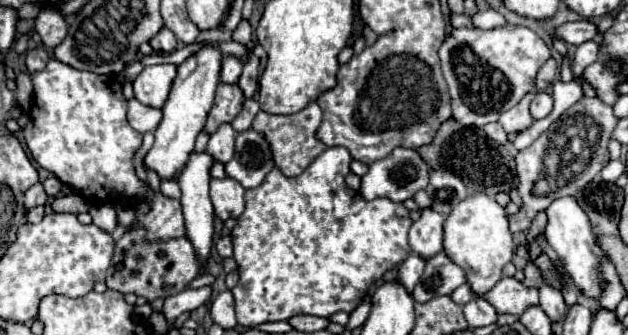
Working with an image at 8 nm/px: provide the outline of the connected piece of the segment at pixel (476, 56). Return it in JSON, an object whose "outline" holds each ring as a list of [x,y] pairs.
{"outline":[[[506,24],[498,30],[480,30],[480,28],[456,30],[454,28],[440,48],[442,72],[448,82],[448,90],[452,98],[452,118],[462,126],[478,126],[478,128],[484,126],[486,122],[496,122],[502,112],[516,106],[526,92],[536,88],[534,84],[536,72],[548,58],[550,58],[550,50],[544,44],[544,40],[532,30],[522,28],[522,26]]]}

